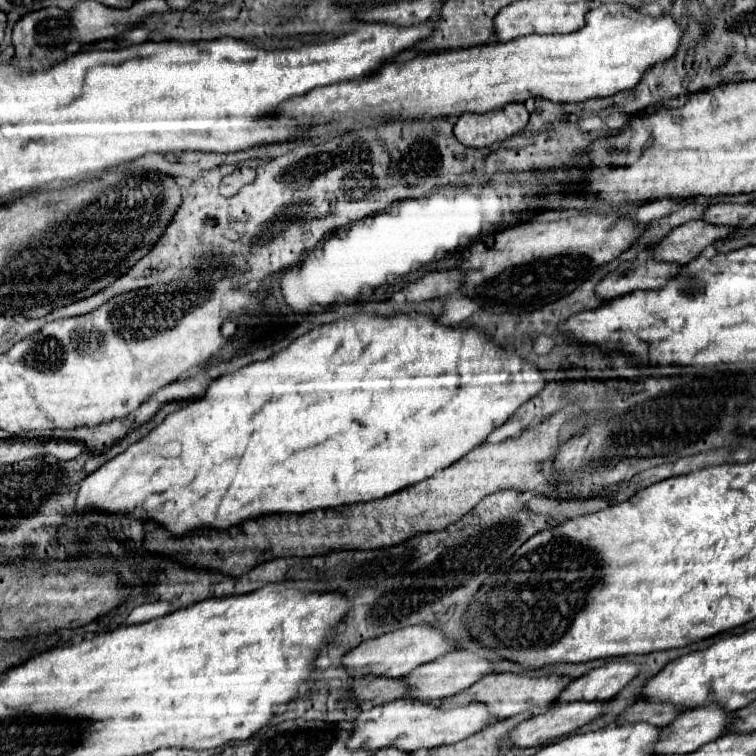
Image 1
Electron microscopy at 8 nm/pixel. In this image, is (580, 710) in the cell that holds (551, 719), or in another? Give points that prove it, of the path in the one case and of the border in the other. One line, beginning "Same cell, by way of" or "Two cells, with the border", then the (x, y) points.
Same cell, by way of (564, 712)

